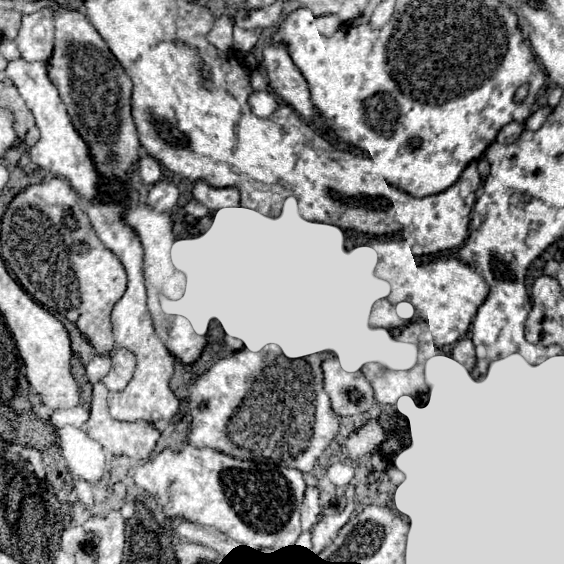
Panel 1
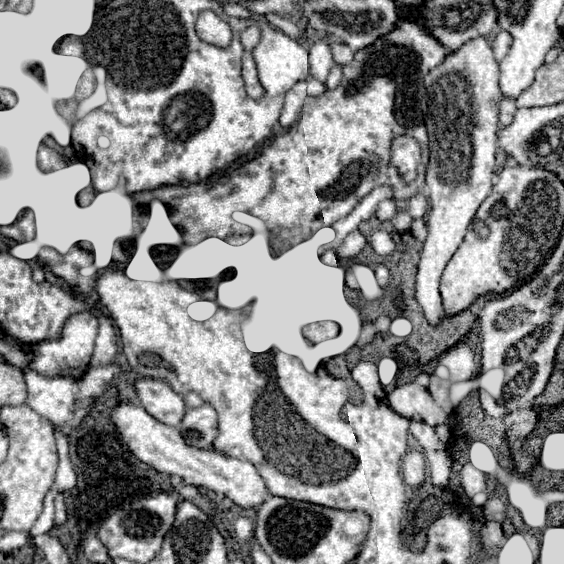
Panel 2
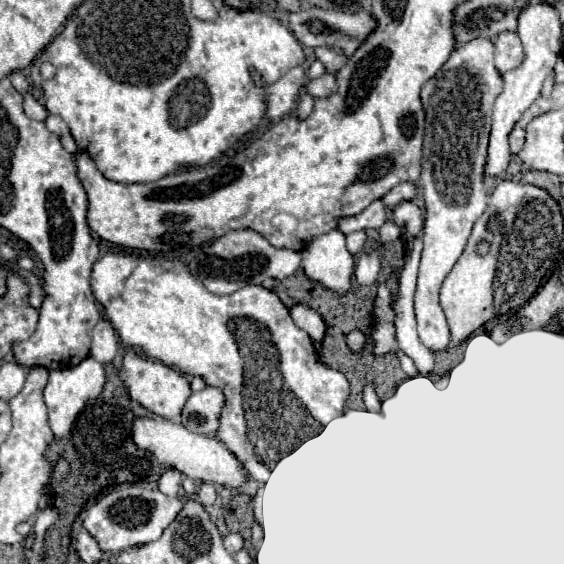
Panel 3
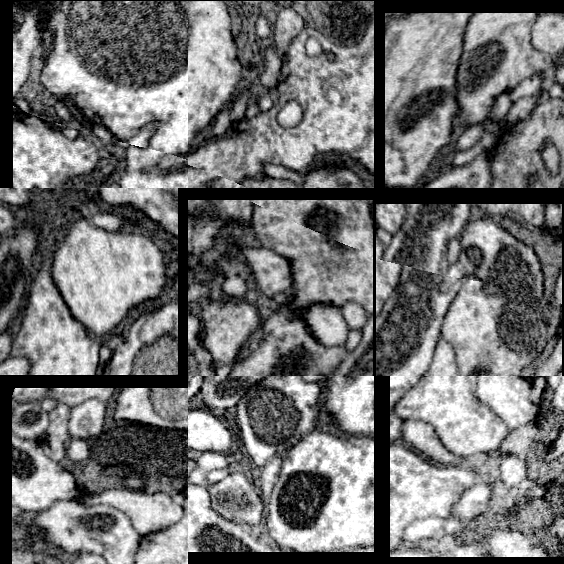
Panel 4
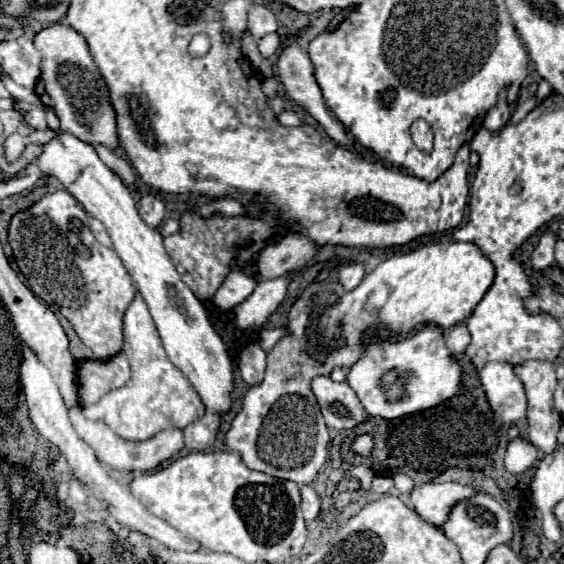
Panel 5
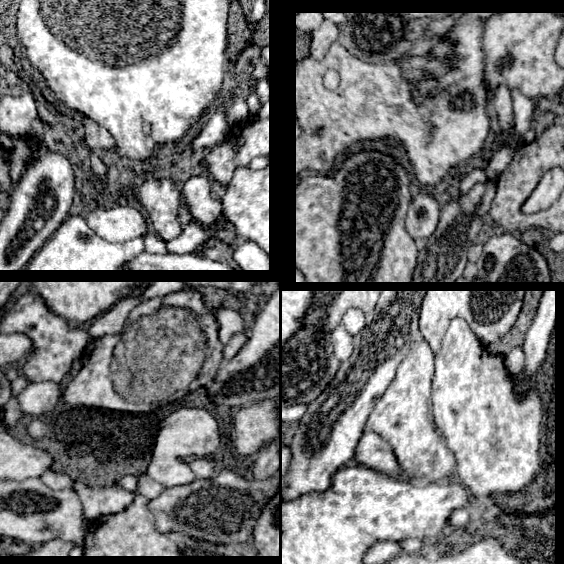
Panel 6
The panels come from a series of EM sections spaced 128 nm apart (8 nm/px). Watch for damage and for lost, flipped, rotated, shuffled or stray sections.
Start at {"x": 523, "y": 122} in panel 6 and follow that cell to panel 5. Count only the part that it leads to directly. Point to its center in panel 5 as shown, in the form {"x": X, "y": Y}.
{"x": 26, "y": 95}

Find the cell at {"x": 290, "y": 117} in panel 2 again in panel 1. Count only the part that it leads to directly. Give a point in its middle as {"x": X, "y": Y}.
{"x": 288, "y": 83}

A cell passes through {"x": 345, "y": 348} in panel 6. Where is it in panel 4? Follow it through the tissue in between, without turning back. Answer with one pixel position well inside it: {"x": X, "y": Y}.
{"x": 326, "y": 324}

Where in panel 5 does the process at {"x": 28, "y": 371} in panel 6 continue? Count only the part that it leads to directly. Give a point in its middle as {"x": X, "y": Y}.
{"x": 522, "y": 177}

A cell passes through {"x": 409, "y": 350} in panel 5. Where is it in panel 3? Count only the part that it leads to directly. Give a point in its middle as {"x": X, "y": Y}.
{"x": 161, "y": 390}

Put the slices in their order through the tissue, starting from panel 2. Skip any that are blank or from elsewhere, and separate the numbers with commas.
2, 3, 1, 5, 4, 6

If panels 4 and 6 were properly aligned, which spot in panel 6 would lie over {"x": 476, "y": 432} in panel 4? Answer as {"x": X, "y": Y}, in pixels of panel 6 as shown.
{"x": 439, "y": 447}

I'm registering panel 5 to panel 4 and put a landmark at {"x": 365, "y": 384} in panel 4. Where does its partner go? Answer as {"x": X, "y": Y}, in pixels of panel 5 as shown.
{"x": 216, "y": 396}

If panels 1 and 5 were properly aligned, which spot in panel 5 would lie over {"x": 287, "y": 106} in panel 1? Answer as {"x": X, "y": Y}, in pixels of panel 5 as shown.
{"x": 299, "y": 123}

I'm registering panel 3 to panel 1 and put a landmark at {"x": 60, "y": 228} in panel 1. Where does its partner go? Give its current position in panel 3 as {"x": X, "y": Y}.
{"x": 499, "y": 234}

